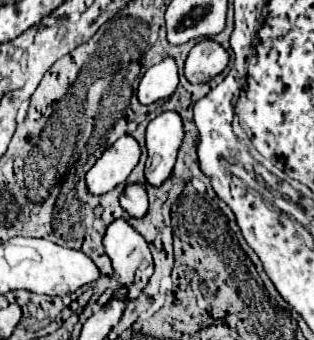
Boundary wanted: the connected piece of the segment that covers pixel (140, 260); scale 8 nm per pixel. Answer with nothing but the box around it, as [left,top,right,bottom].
[103,217,153,301]

